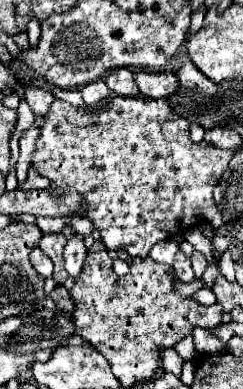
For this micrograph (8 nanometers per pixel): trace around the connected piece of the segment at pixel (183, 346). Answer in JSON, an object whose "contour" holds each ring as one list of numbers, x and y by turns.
{"contour":[[188,335,188,337,184,337,182,341,178,341,178,343,174,345,174,349,176,349,176,351,178,351,186,361,188,361,188,359,192,359,192,357,194,357,194,351,196,351,196,349,194,349,194,345,192,345,192,337,190,337,190,335]]}

